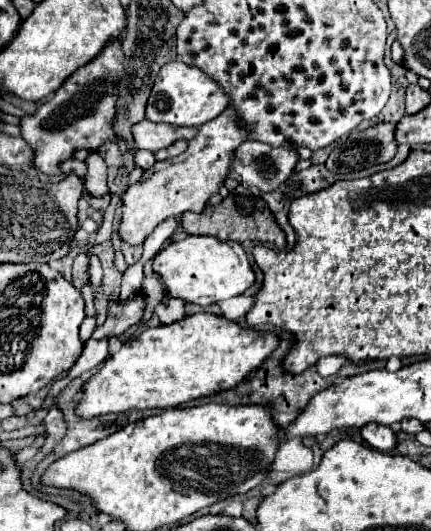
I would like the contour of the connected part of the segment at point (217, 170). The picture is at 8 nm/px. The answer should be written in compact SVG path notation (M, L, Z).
M224 110L214 122L200 126L198 136L190 140L188 150L176 158L156 162L148 168L140 182L128 186L122 194L122 218L118 224L118 236L130 246L142 246L154 228L166 218L178 218L182 212L202 212L208 198L218 192L230 170L232 152L246 142L246 132L236 124L232 110Z

